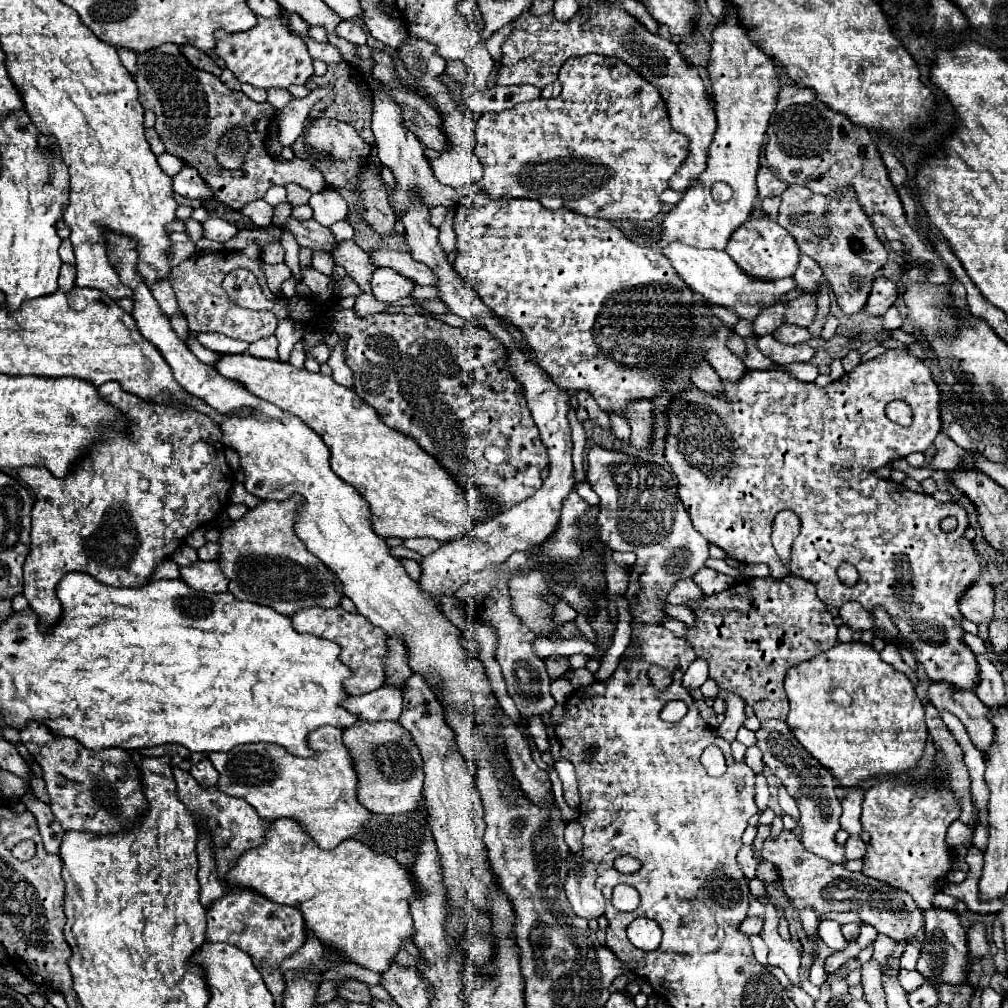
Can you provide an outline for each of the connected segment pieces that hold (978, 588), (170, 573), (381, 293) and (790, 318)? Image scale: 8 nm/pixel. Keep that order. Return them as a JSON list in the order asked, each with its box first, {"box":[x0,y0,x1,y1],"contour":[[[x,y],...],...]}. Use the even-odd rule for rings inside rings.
[{"box":[959,579,993,623],"contour":[[[975,579],[975,585],[967,589],[959,601],[959,611],[973,623],[991,623],[993,619],[993,587],[983,579]]]},{"box":[151,559,179,581],"contour":[[[165,559],[157,565],[152,576],[151,581],[156,581],[160,579],[176,579],[179,577],[179,565],[175,563],[172,559]]]},{"box":[371,269,415,301],"contour":[[[375,269],[371,275],[371,289],[379,301],[399,301],[411,295],[415,283],[407,281],[407,277],[399,277],[393,269]]]},{"box":[785,295,817,327],"contour":[[[801,295],[799,299],[793,299],[787,303],[785,323],[797,325],[797,327],[809,327],[815,321],[815,315],[817,315],[815,297]]]}]

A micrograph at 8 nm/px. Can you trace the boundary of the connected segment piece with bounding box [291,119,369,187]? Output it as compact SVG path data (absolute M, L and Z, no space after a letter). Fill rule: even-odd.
M315 119L315 121L311 121L311 125L307 127L307 131L303 135L299 135L299 139L291 145L291 149L293 149L295 157L309 159L323 173L323 177L325 177L325 181L327 181L329 187L333 187L333 185L335 187L347 187L347 185L351 185L355 181L357 173L361 171L363 161L365 161L365 157L369 153L367 151L369 145L357 135L357 131L351 125L345 125L343 121L335 121L335 119ZM303 145L311 145L317 151L327 151L329 159L325 159L325 161L317 159L315 161L307 153L303 153Z

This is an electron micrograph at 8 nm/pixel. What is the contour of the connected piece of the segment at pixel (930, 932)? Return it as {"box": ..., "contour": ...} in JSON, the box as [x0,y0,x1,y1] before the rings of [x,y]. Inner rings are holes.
{"box":[915,909,969,987],"contour":[[[927,909],[925,911],[925,941],[915,967],[933,987],[939,985],[961,985],[969,977],[969,949],[967,949],[967,931],[959,923],[957,913],[945,909]]]}

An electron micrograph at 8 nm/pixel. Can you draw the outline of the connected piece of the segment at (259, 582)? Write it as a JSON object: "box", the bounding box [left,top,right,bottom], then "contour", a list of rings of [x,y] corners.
{"box":[217,497,341,615],"contour":[[[301,497],[285,501],[261,501],[249,509],[241,519],[221,527],[217,563],[229,579],[229,591],[239,601],[251,601],[275,609],[281,615],[291,615],[303,607],[335,607],[339,603],[341,583],[305,545],[297,539],[293,529],[295,513]]]}

